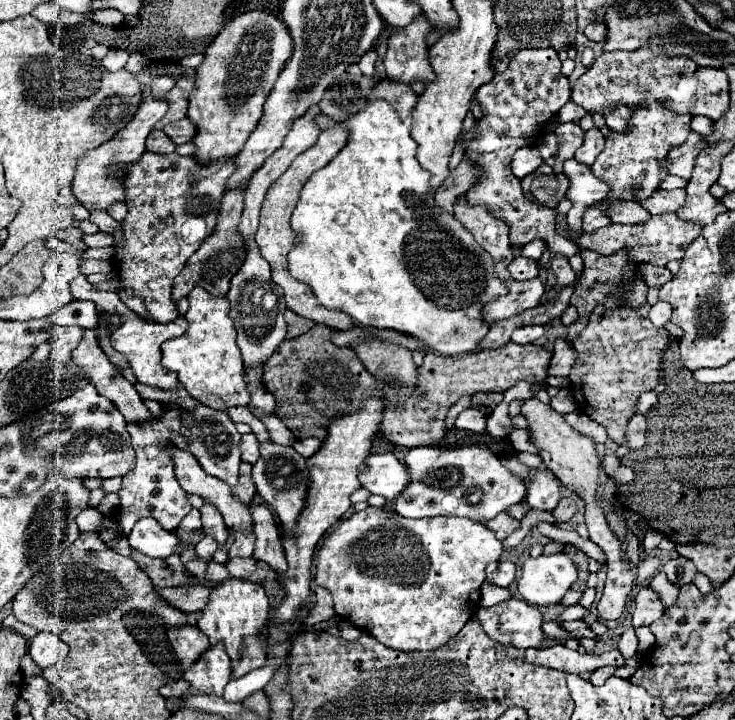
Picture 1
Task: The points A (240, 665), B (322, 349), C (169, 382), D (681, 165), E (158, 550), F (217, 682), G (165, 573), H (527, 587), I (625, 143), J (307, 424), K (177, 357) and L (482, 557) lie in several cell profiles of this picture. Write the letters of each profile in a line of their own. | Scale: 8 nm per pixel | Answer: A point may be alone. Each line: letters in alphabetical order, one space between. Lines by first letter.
A
B J
C
D
E
F
G
H
I
K
L

